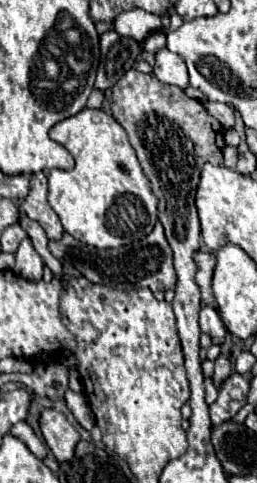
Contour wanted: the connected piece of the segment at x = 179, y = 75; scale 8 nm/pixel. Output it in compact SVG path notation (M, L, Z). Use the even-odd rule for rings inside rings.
M162 48L156 52L154 76L166 84L174 84L180 88L188 86L188 70L184 60L178 54L170 52L168 48Z

